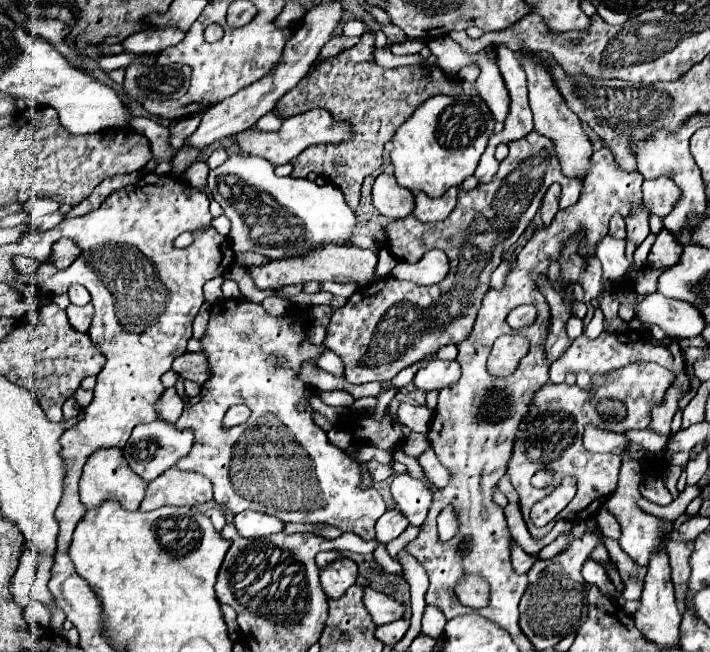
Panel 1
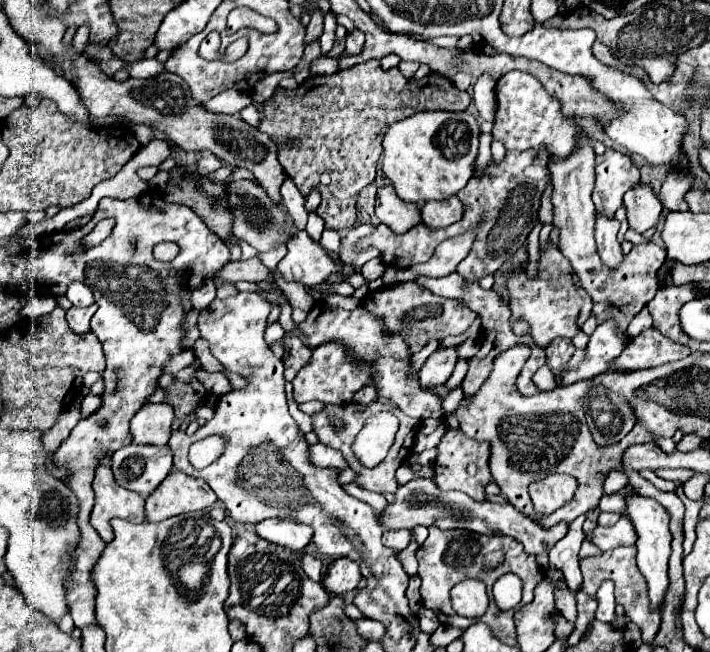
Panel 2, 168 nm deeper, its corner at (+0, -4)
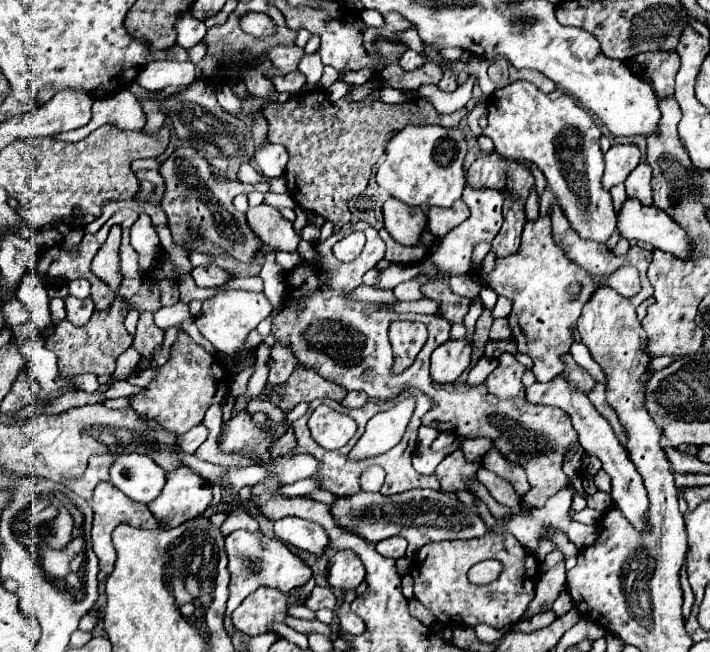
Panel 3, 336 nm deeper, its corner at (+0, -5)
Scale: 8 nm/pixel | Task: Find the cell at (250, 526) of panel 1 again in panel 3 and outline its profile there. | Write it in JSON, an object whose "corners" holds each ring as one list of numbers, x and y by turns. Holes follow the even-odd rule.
{"corners":[[296,516,276,520,274,532,282,542,300,550,308,550,312,554,322,554,328,544,328,536,320,524]]}

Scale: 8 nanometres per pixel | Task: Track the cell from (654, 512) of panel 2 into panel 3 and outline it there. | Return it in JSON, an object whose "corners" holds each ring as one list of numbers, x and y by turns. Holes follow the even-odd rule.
{"corners":[[556,376,554,380,546,382,546,384,534,384,526,390,526,400,528,402,534,402,534,404,552,404,552,406,558,406,562,408,564,412,570,414,570,418,574,418,574,428,578,430,578,436,580,436,580,444,582,448,586,450,586,454,590,456,598,456,600,462,602,462,602,468,608,472,608,476,612,478,612,502,616,508,620,508,620,512,628,518,628,522,640,530,640,532,646,532,648,530,648,522,646,522,646,514,648,514,648,494,646,494,646,488,642,484,642,476,638,474,636,466,630,462,628,458,628,452,626,448,618,442,616,434,612,432,608,420,604,416,598,414,598,410,590,404,588,396,570,388,568,382,562,378,562,376]]}

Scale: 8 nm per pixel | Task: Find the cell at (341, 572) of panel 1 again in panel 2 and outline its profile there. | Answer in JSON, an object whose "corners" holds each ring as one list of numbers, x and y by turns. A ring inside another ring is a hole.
{"corners":[[340,557,340,559,332,561,328,573,322,579,322,585,328,593,342,595,342,593,356,589,360,579,362,579,362,575,360,575,358,563,348,557]]}

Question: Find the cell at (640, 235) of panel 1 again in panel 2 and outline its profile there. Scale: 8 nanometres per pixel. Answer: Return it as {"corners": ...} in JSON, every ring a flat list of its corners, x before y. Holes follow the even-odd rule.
{"corners":[[638,183,630,191,626,191,624,205,628,209,628,223,638,233,656,227,660,223,662,205,646,183]]}

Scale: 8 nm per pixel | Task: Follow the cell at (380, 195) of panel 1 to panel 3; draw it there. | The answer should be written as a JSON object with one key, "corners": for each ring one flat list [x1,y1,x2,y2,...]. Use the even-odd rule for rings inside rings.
{"corners":[[388,198,384,202,384,228,398,244,414,244,426,228,426,214,422,208,410,208,400,200]]}

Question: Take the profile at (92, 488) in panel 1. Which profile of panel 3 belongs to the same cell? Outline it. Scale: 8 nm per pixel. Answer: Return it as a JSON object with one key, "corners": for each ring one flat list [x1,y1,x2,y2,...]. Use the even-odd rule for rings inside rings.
{"corners":[[98,482,98,486,94,488,94,496,92,496,90,504,92,504,92,510,94,510,92,548,94,548,96,556,100,558,100,570,104,570,106,574,112,572,114,562,116,562,116,550,112,546,112,530,116,528,116,524,126,522,126,524,136,526,136,528,158,528,160,526,146,504,138,504,138,502,122,496,122,492,118,492,118,488,114,488,110,482]]}

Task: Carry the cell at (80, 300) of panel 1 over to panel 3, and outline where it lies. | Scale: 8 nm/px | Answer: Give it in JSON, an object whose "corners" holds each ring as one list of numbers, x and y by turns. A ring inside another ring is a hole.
{"corners":[[78,278,74,282,68,284,68,290,70,290,70,296,76,296,76,298,88,298,90,296,90,282,84,280,84,278]]}

